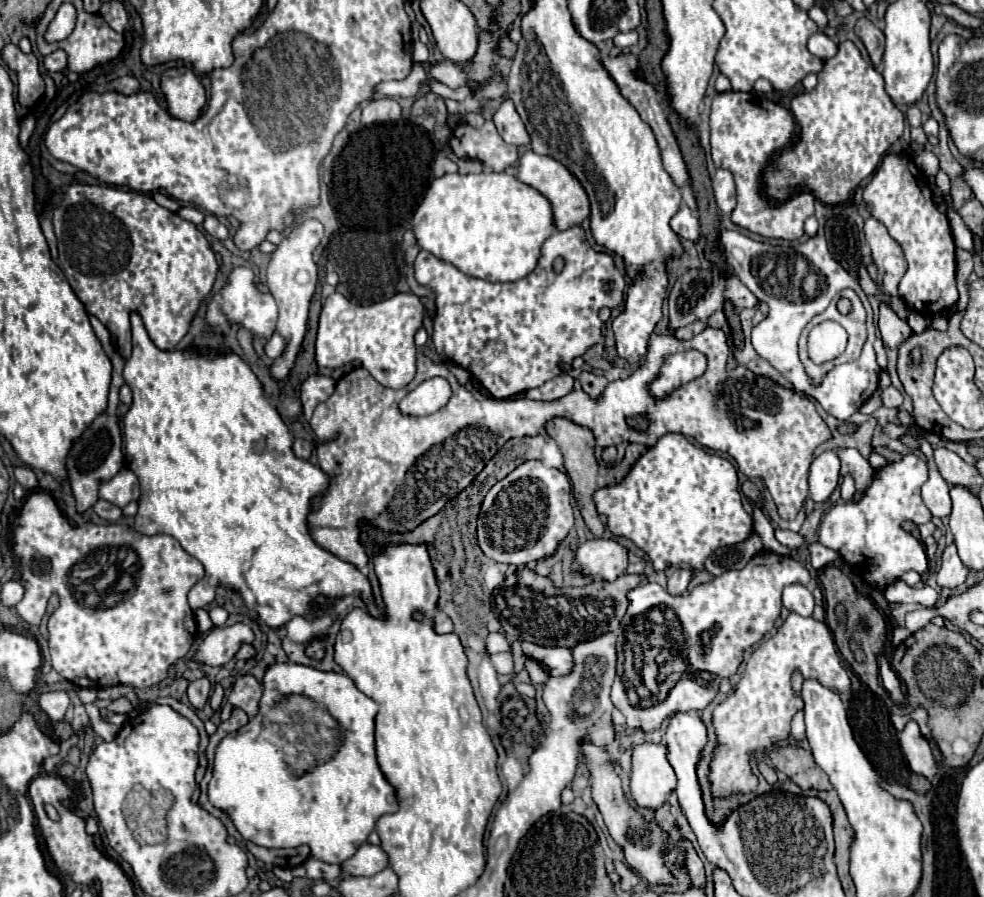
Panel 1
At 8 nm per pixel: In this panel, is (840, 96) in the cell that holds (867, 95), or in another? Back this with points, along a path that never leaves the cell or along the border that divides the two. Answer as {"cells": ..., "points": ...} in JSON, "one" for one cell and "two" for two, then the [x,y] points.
{"cells":"one","points":[[855,101]]}

